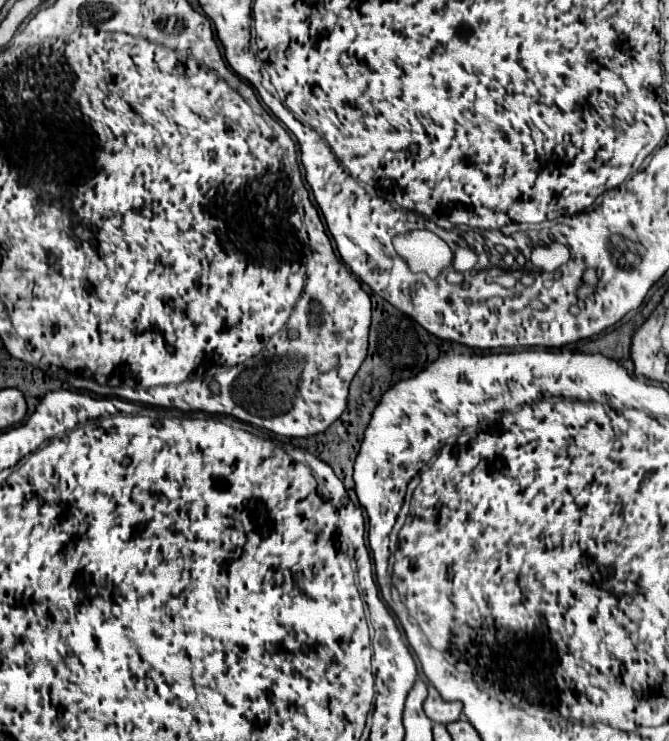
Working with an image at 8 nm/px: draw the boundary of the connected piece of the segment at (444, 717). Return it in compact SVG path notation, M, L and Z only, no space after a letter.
M428 686L428 698L424 700L424 712L432 722L450 724L462 716L462 704L446 702L434 686Z

